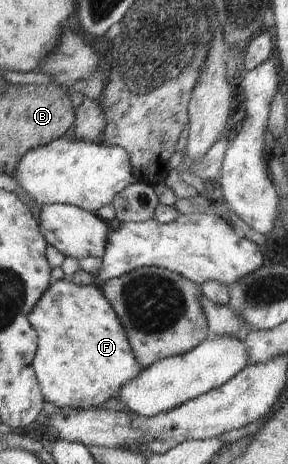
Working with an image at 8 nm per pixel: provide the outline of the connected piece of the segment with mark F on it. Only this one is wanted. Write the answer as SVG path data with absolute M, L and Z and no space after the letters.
M68 277L54 280L49 289L41 295L39 301L29 312L27 321L38 335L37 349L32 366L39 382L45 401L57 407L71 407L79 410L96 408L103 405L117 391L141 373L142 367L137 363L125 329L108 299L103 295L100 286L81 286L70 281Z

